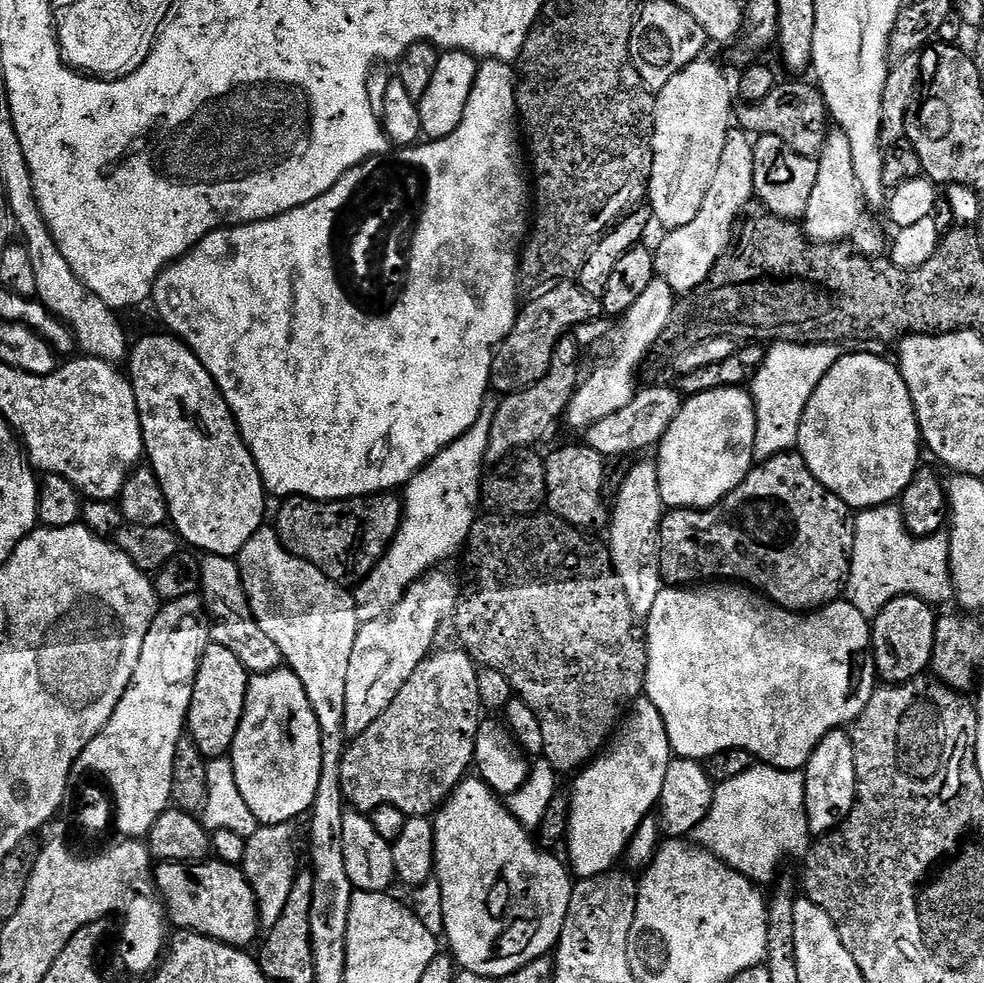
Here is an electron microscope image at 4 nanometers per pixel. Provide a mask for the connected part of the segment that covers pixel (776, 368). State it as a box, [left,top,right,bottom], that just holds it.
[750,340,838,458]

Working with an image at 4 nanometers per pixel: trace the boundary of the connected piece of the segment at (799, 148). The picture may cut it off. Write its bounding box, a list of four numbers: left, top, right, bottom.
[739,84,830,157]

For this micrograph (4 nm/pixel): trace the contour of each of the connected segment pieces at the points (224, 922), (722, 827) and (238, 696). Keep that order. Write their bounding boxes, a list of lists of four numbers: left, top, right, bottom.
[[156,862,258,949],[696,764,804,879],[186,643,250,758]]

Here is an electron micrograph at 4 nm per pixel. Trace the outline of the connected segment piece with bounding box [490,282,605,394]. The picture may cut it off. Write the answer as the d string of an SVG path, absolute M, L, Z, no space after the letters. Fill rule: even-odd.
M570 282L553 283L549 292L541 294L537 300L519 309L516 325L510 334L492 353L491 387L497 393L520 392L529 388L545 374L552 361L552 351L561 336L571 333L580 324L589 324L605 315L604 306L599 295L591 296L583 292L576 284ZM497 388L497 390L496 390ZM500 391L500 392L499 392Z

